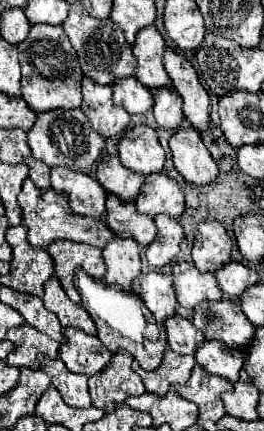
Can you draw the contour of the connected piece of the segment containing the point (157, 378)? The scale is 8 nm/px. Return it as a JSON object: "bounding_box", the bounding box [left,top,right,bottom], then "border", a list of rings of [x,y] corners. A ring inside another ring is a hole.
{"bounding_box":[133,349,195,395],"border":[[[167,349],[165,357],[163,357],[163,363],[155,371],[141,369],[137,361],[133,363],[133,369],[141,375],[143,385],[149,393],[165,395],[175,383],[181,385],[189,379],[193,365],[195,365],[193,355],[179,355],[179,353],[173,353],[171,349]]]}

